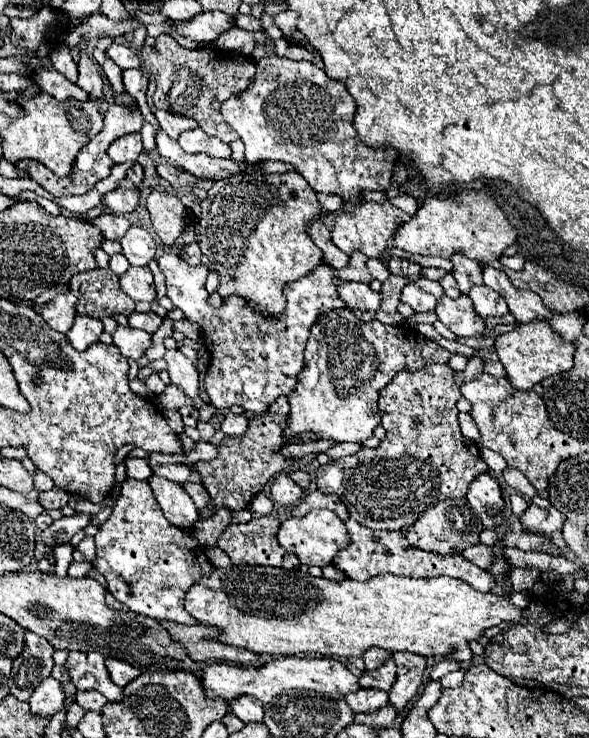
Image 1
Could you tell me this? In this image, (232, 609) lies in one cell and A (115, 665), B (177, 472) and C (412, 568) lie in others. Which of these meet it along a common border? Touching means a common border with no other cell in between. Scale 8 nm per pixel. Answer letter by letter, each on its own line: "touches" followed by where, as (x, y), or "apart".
A: apart
B: apart
C: touches (419, 577)

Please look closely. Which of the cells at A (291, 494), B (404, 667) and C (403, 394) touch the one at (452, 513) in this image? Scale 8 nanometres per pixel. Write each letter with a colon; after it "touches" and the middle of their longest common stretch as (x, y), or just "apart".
A: apart
B: apart
C: touches (428, 508)

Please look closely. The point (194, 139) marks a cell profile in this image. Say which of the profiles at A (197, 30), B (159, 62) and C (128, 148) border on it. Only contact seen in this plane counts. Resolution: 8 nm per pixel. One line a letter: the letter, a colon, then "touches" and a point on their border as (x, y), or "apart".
A: apart
B: touches (212, 135)
C: apart

